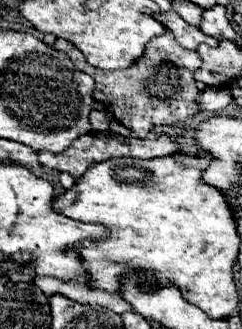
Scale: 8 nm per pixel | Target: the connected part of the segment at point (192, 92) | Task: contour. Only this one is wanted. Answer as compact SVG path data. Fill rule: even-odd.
M169 31L151 39L143 55L139 57L139 61L135 61L131 67L121 71L101 71L101 69L89 67L83 53L65 39L57 39L53 47L59 51L65 51L75 61L75 69L93 75L95 79L93 97L99 103L103 103L103 107L119 123L131 129L137 137L147 137L151 127L173 125L193 117L199 111L199 105L197 105L199 89L193 79L193 73L201 67L201 57L197 55L197 51L183 49Z

